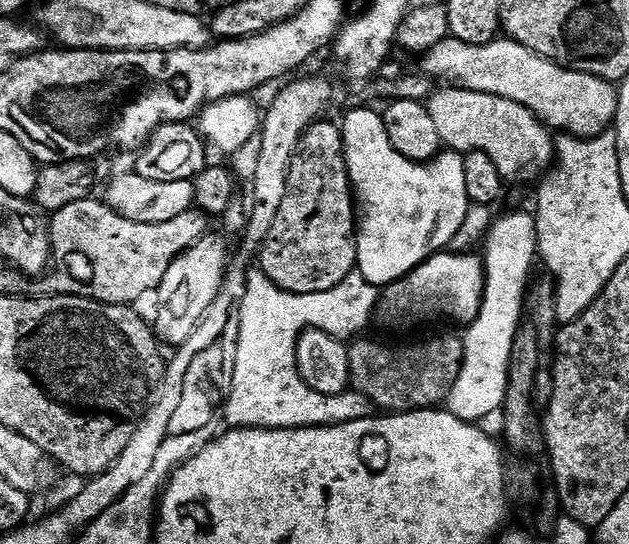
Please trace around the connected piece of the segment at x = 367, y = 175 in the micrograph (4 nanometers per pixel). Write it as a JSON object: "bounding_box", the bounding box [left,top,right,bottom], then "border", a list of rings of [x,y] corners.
{"bounding_box":[342,107,470,287],"border":[[[369,107],[350,110],[342,120],[342,132],[348,177],[352,181],[354,201],[358,206],[356,268],[359,276],[369,285],[387,287],[408,276],[433,253],[447,250],[451,246],[448,244],[459,235],[470,210],[464,159],[455,151],[441,151],[432,160],[423,163],[406,159],[394,151],[383,116]]]}

